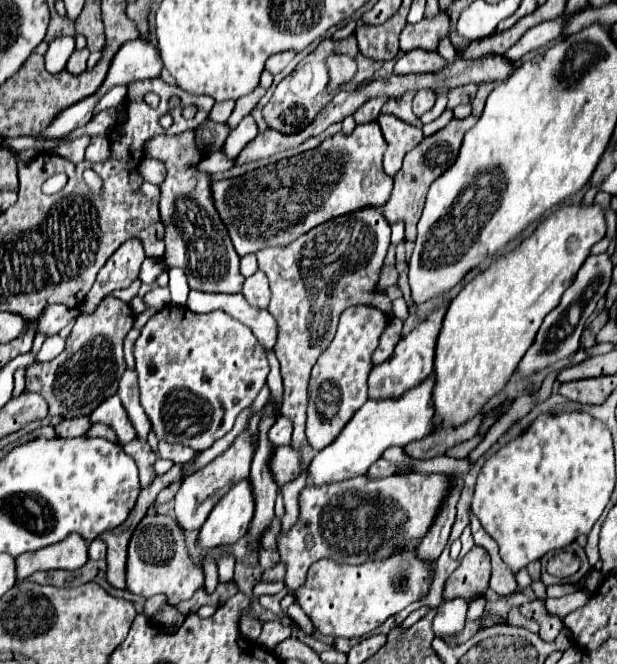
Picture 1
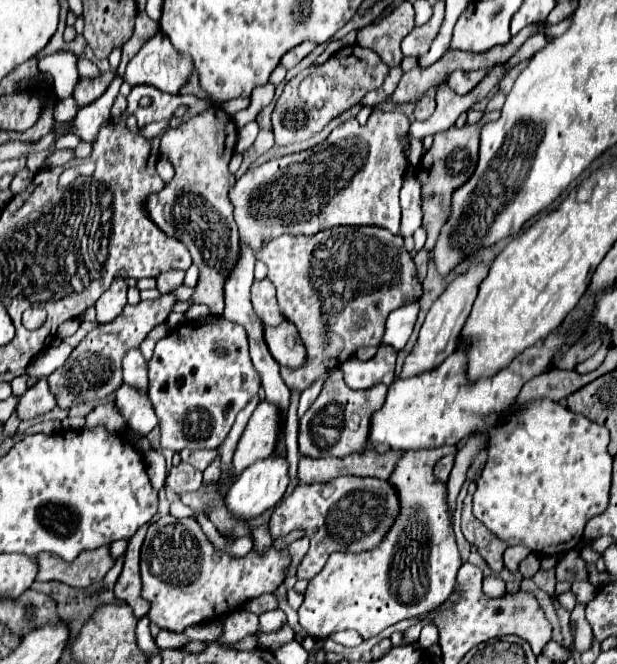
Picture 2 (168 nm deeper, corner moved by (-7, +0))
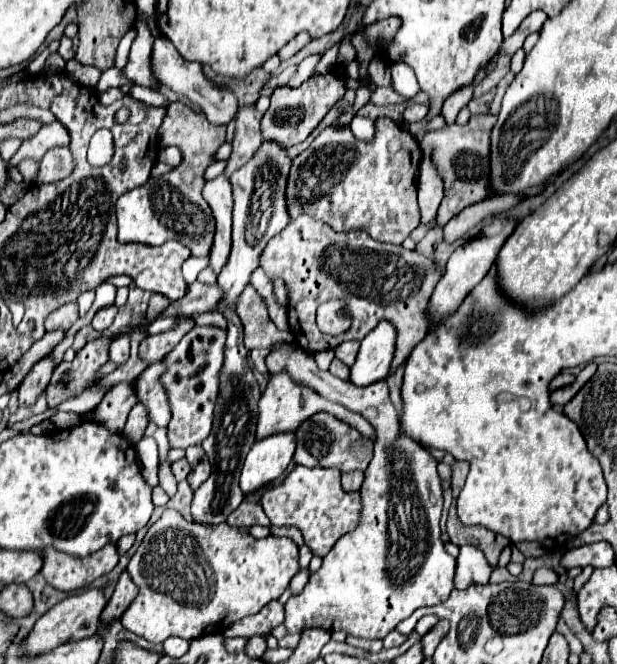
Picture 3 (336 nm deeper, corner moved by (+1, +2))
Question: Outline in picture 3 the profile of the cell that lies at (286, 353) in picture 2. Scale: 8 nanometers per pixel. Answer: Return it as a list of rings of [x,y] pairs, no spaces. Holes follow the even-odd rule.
[[[284,343],[280,351],[272,351],[266,357],[266,365],[272,373],[286,369],[292,379],[312,387],[324,399],[340,403],[346,409],[360,413],[376,431],[374,457],[366,469],[366,479],[360,489],[362,495],[362,521],[354,533],[342,537],[332,551],[324,557],[322,567],[310,575],[304,591],[294,595],[286,603],[286,627],[290,633],[302,633],[310,627],[320,627],[326,631],[344,629],[348,635],[364,639],[384,639],[396,629],[400,621],[410,617],[416,609],[426,605],[438,605],[446,601],[454,587],[454,565],[456,559],[444,551],[440,539],[440,513],[442,513],[442,485],[436,473],[436,459],[400,429],[398,413],[388,397],[386,381],[376,381],[368,387],[356,387],[350,381],[342,381],[328,371],[320,371],[314,357],[302,349],[292,349],[292,343]]]

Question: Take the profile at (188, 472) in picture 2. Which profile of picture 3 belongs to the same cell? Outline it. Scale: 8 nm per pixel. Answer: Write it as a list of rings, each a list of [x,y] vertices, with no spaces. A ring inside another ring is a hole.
[[[180,459],[180,461],[172,463],[172,471],[174,471],[176,481],[184,481],[188,477],[188,473],[190,473],[190,465],[188,465],[186,459]]]

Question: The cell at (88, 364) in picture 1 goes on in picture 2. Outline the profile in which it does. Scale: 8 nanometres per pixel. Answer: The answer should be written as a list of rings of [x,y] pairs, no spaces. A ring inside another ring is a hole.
[[[162,295],[156,301],[140,301],[138,305],[126,305],[124,311],[110,323],[98,323],[94,329],[74,347],[68,361],[48,377],[50,391],[54,393],[58,407],[70,409],[78,403],[102,401],[122,385],[122,355],[130,349],[138,349],[154,325],[166,321],[174,295]]]

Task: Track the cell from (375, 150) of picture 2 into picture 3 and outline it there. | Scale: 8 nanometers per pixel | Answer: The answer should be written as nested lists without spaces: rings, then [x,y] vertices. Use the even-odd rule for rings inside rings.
[[[378,119],[378,127],[380,131],[372,143],[356,141],[350,129],[336,131],[334,127],[326,127],[308,151],[292,161],[286,189],[290,219],[306,213],[326,221],[336,231],[366,229],[376,241],[402,245],[420,225],[416,191],[422,149],[392,119]]]

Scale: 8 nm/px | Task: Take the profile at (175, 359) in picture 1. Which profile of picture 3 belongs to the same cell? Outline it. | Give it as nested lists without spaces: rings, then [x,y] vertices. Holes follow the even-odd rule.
[[[196,325],[182,337],[178,347],[162,359],[168,367],[162,383],[168,391],[168,403],[172,407],[172,421],[168,425],[170,447],[188,449],[192,445],[200,445],[208,437],[214,419],[214,405],[218,399],[218,375],[224,361],[224,343],[226,331],[218,327]]]

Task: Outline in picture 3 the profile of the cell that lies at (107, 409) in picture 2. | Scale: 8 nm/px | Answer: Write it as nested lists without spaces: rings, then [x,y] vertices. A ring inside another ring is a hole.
[[[134,381],[118,383],[106,393],[102,403],[94,409],[96,421],[100,425],[106,425],[106,429],[110,429],[112,433],[122,433],[128,413],[136,403],[138,403],[138,397],[134,397]],[[128,401],[130,401],[130,407],[128,407]]]

